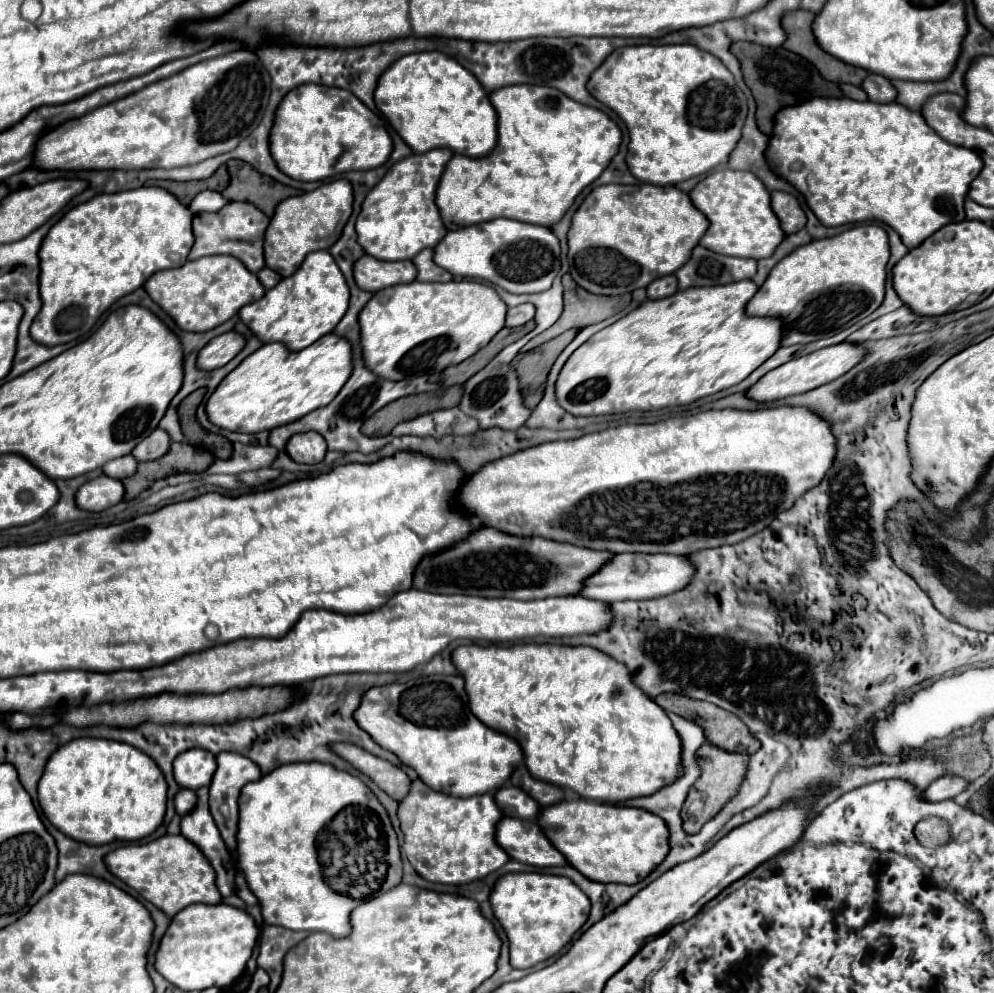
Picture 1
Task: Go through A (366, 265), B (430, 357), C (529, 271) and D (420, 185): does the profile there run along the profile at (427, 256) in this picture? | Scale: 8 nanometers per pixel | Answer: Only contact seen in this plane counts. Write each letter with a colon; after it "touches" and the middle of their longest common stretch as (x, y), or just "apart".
A: touches (415, 267)
B: touches (435, 281)
C: touches (440, 265)
D: touches (421, 250)

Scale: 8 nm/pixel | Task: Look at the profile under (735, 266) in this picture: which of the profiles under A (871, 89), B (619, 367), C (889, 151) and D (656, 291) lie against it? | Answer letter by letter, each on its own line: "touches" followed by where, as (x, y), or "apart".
A: apart
B: touches (715, 284)
C: apart
D: touches (676, 280)

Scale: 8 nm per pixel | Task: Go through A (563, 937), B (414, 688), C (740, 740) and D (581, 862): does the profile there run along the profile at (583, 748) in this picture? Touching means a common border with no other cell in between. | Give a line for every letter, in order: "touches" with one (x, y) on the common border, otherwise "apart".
A: apart
B: touches (488, 725)
C: touches (660, 706)
D: touches (598, 801)

